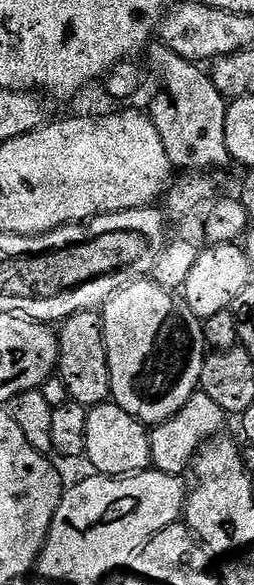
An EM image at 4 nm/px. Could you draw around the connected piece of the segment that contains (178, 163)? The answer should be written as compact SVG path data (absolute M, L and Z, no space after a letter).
M164 43L148 46L147 58L153 64L161 80L157 98L147 106L147 112L163 139L167 159L171 159L174 170L209 173L213 169L225 169L231 165L227 151L227 99L215 87L212 76L205 73L200 64L184 61Z

